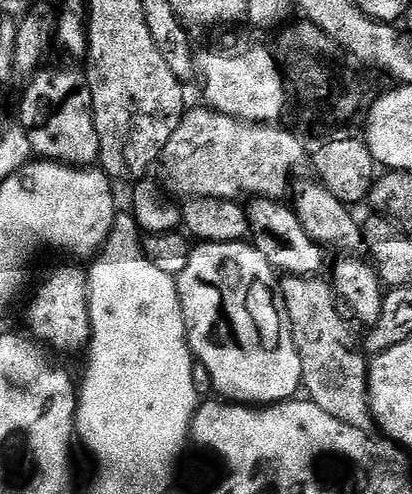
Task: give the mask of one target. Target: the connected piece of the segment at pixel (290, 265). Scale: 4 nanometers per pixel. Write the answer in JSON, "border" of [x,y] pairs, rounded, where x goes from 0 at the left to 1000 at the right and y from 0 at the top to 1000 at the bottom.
{"border":[[[619,397],[597,411],[597,421],[609,455],[607,488],[670,549],[721,563],[750,563],[782,549],[774,545],[784,538],[786,500],[772,498],[750,478],[750,470],[731,462],[731,445],[694,407]]]}

